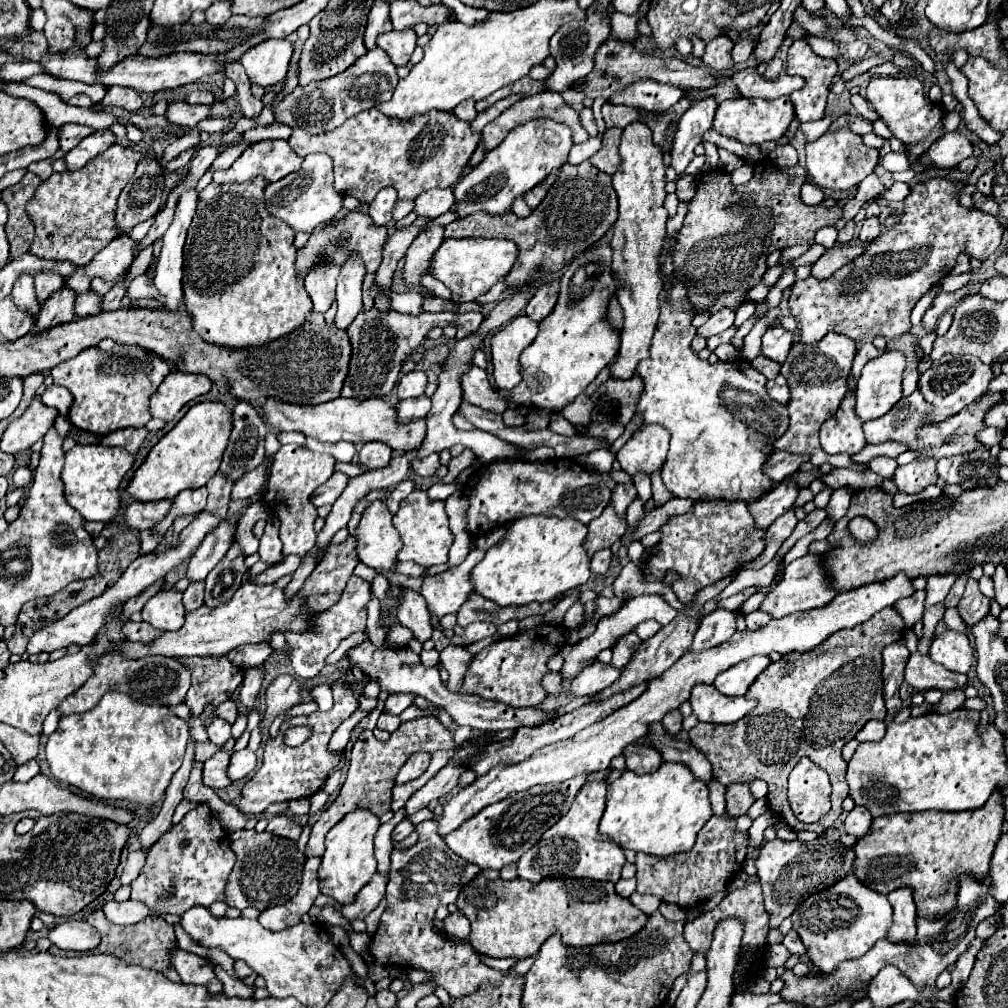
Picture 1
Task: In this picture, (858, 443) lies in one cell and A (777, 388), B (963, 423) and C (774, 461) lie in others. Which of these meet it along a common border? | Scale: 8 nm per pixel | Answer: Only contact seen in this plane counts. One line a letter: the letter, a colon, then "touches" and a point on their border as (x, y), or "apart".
A: apart
B: touches (863, 434)
C: apart

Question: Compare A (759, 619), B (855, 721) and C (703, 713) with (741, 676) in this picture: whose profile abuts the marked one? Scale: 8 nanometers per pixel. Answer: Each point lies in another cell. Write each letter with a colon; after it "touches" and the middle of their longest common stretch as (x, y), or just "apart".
A: apart
B: touches (759, 675)
C: touches (724, 693)

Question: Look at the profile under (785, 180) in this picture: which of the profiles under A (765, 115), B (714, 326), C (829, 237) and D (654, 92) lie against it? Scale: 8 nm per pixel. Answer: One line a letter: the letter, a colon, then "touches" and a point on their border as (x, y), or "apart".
A: apart
B: touches (722, 307)
C: touches (821, 227)
D: apart

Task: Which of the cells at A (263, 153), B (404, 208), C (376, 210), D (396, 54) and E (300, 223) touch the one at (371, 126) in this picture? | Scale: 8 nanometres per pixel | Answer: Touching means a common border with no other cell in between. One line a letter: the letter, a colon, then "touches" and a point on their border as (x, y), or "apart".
A: touches (293, 150)
B: touches (406, 199)
C: touches (382, 189)
D: apart
E: touches (332, 168)

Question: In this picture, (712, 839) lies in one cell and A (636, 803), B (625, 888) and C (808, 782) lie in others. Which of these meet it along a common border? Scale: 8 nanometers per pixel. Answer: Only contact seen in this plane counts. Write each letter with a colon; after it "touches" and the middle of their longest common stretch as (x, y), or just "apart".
A: touches (679, 852)
B: touches (636, 883)
C: apart

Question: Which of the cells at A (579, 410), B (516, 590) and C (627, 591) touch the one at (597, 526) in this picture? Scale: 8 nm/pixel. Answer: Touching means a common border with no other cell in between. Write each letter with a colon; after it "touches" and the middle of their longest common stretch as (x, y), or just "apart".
A: apart
B: touches (583, 542)
C: apart

